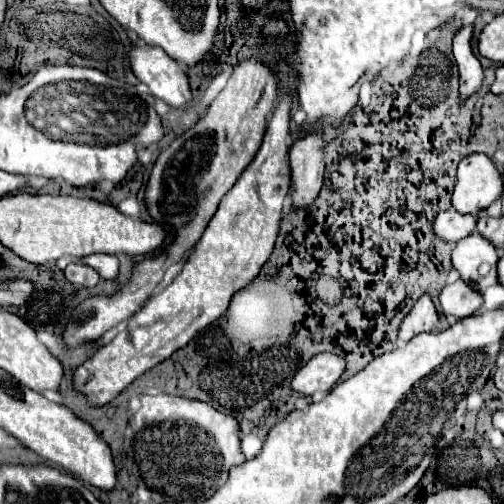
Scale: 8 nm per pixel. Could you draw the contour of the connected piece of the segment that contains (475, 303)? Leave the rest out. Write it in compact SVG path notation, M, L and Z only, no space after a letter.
M456 280L440 292L440 304L448 318L466 318L482 306L482 294L468 282Z

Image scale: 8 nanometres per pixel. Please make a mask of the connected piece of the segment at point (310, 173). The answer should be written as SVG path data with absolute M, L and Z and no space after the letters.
M322 134L302 136L290 150L290 178L292 210L308 208L316 200L324 178L324 140Z

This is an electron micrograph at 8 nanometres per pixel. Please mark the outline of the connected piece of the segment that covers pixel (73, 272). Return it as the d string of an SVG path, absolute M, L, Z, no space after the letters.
M78 262L76 264L68 264L66 270L64 270L64 276L66 276L68 282L84 286L84 288L94 288L100 282L100 276L98 276L98 272L94 268L78 264Z

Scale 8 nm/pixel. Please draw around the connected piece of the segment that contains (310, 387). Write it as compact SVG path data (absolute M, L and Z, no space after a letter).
M316 354L296 372L290 382L290 388L306 396L326 394L338 382L344 368L346 364L336 354Z

